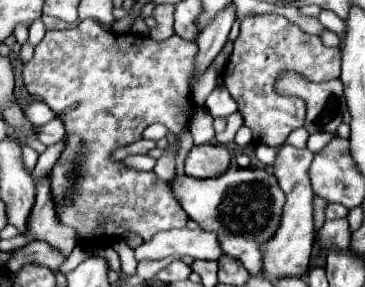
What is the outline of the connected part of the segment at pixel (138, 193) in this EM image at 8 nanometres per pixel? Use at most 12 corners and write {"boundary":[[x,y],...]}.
{"boundary":[[46,31],[24,67],[64,123],[50,171],[84,245],[188,215],[112,151],[188,125],[196,43]]}

